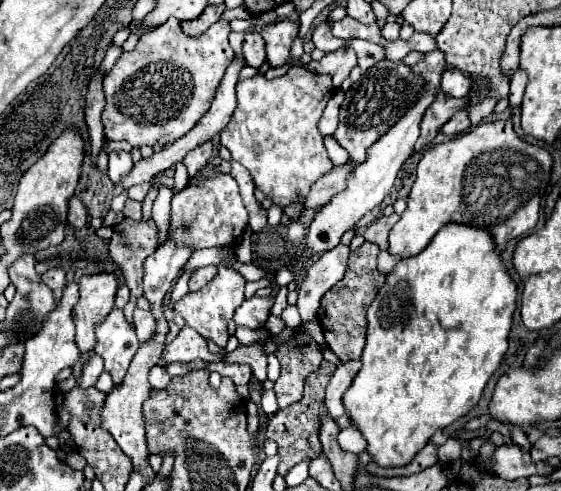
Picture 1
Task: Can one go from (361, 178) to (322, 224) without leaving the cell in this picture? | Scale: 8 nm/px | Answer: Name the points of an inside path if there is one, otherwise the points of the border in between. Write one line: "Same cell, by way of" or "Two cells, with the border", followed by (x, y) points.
Same cell, by way of (348, 206)

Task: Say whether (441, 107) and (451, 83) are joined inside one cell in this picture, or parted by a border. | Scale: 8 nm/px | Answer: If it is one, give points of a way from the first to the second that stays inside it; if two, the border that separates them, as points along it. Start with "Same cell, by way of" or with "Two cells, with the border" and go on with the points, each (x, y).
Two cells, with the border (441, 87), (442, 90), (448, 96), (453, 96), (454, 98), (468, 97)

